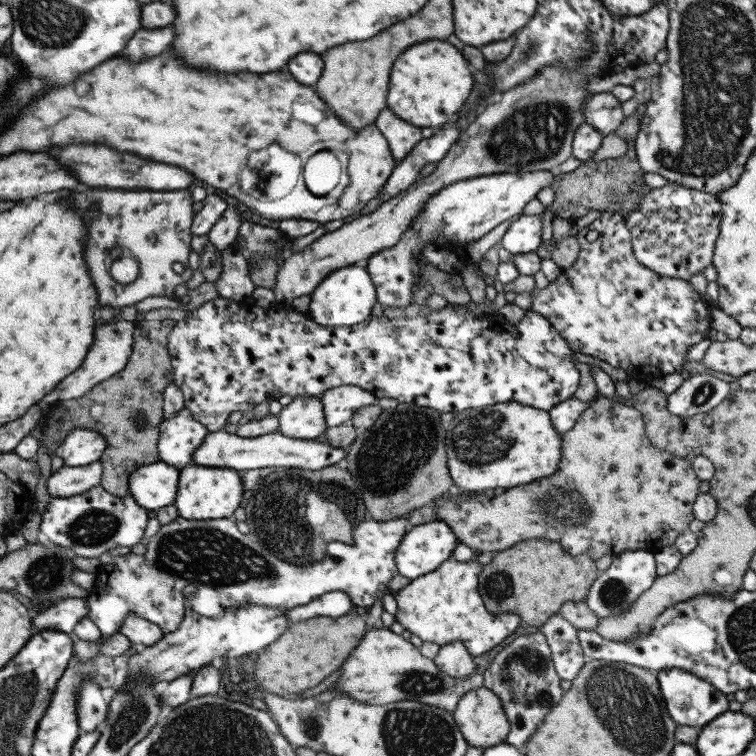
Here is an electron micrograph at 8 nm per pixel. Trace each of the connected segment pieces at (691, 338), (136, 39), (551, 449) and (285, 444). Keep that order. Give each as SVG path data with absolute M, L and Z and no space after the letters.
M607 211L601 213L601 216L594 220L593 223L581 229L576 234L580 245L580 252L576 262L567 269L561 271L561 274L554 281L550 281L546 288L540 290L535 288L532 291L533 301L531 308L534 309L539 315L545 316L550 324L554 325L554 328L558 329L560 336L570 343L570 346L575 352L582 352L582 354L588 354L588 356L595 356L608 362L610 366L616 368L622 368L627 374L642 374L642 376L666 376L667 374L674 374L680 372L682 366L686 364L688 350L692 346L705 340L712 329L711 326L711 307L709 303L704 299L703 294L694 290L694 287L687 280L680 280L679 278L670 278L669 276L662 276L654 270L646 268L643 264L640 264L634 256L631 243L631 232L625 225L625 219L618 212Z
M174 25L164 28L142 29L126 43L122 54L134 62L142 62L150 56L158 56L162 50L166 50L174 42L175 38Z
M510 401L506 403L498 403L490 406L483 406L480 408L467 408L466 410L455 413L454 418L448 423L447 433L445 438L447 465L454 489L466 492L481 492L482 490L505 490L514 489L517 486L528 484L530 481L541 479L550 476L558 468L562 453L562 432L558 432L550 420L550 415L547 410L540 410L539 408L532 408L525 404Z
M222 430L209 432L202 444L193 452L196 465L208 467L231 468L237 471L249 471L263 468L296 468L320 470L345 458L346 449L334 448L322 438L319 440L302 440L284 436L280 431L257 437L243 437Z

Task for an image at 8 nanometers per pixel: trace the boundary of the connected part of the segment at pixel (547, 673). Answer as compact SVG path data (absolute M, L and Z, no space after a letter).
M541 630L507 641L498 650L484 672L484 687L500 697L508 717L511 729L506 743L518 748L525 746L546 713L561 701L565 691L560 687L561 679L554 668L547 638Z

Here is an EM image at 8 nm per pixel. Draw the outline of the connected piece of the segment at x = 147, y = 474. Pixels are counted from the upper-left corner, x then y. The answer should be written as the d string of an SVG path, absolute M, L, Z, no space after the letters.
M160 460L137 467L129 478L129 494L147 510L156 510L176 500L180 469Z

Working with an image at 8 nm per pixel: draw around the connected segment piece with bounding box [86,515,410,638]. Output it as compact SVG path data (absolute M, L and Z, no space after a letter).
M405 515L393 518L392 520L374 520L371 518L370 521L363 521L359 523L358 526L353 528L354 544L352 544L352 546L343 544L342 542L332 541L328 544L327 554L322 562L314 562L310 566L297 566L294 564L286 564L285 561L279 560L272 553L269 553L266 549L261 548L260 545L252 539L252 537L238 531L238 527L236 527L236 520L233 520L232 517L208 520L188 520L179 516L167 525L162 525L160 530L158 530L158 532L149 539L150 542L149 546L146 547L146 554L142 554L142 556L132 553L124 554L124 556L113 558L110 564L100 565L100 568L98 568L96 573L97 584L92 591L90 591L86 600L86 602L88 602L88 615L86 615L86 618L92 620L92 622L94 622L94 624L96 624L96 626L100 629L101 638L109 638L109 636L119 632L122 623L124 623L124 619L128 616L128 613L136 613L136 616L157 624L165 632L165 634L168 634L169 632L178 630L180 623L183 621L185 613L184 599L186 599L186 596L184 596L184 588L186 588L186 586L196 588L196 592L192 592L192 596L188 596L188 606L190 606L190 609L194 610L198 613L198 615L210 618L218 618L226 611L234 611L234 609L244 607L248 604L260 605L262 607L276 607L278 609L286 610L294 609L302 607L303 605L308 605L310 602L317 600L320 596L323 596L323 594L334 591L345 592L348 597L350 597L350 601L352 601L354 609L357 607L369 607L374 604L377 596L380 596L382 600L386 593L391 592L388 586L391 580L398 575L395 562L397 547L400 546L400 542L402 542L408 529L410 528L410 524L407 519L408 516Z

